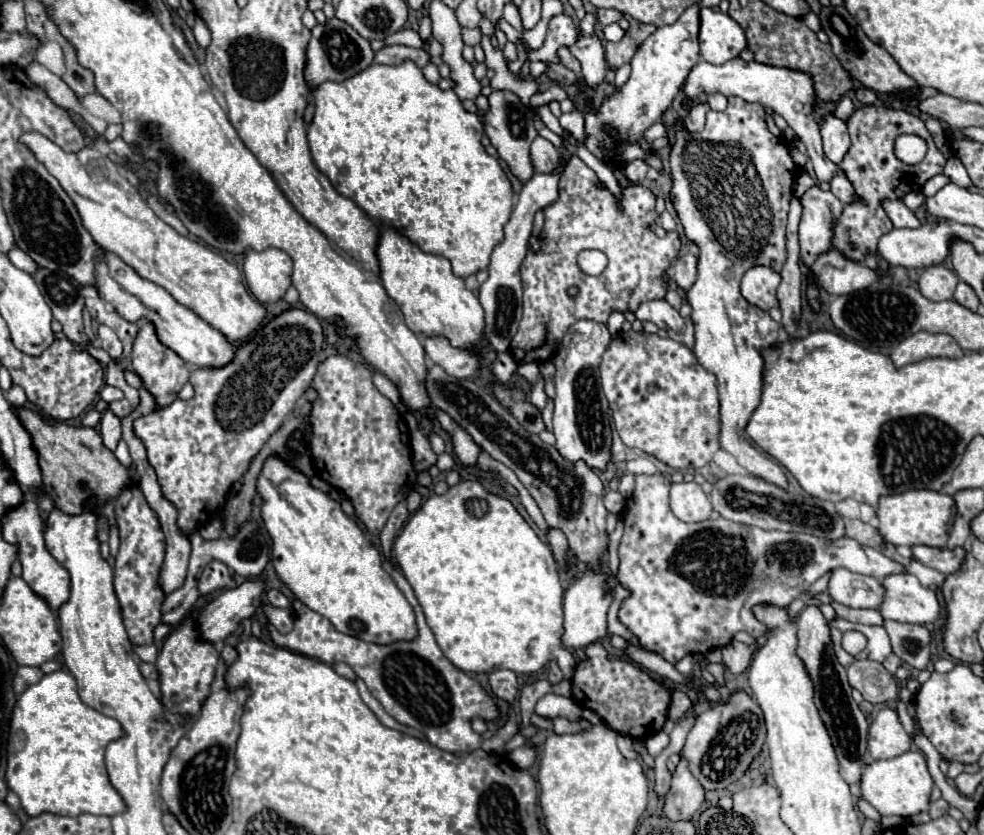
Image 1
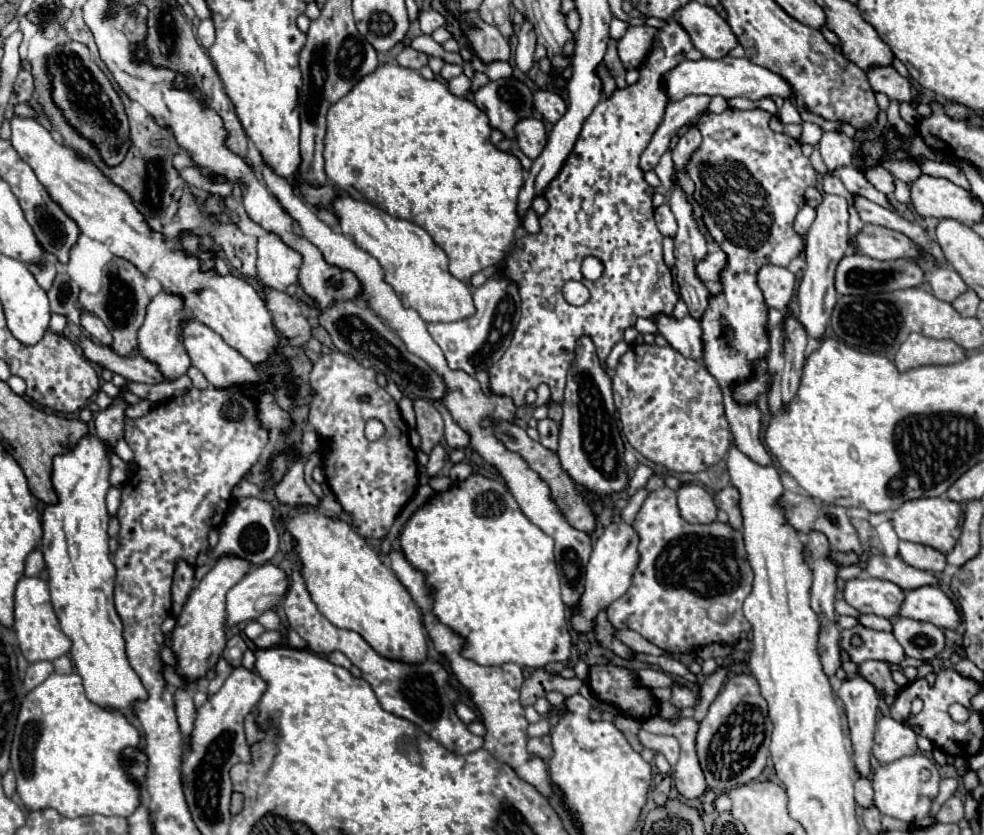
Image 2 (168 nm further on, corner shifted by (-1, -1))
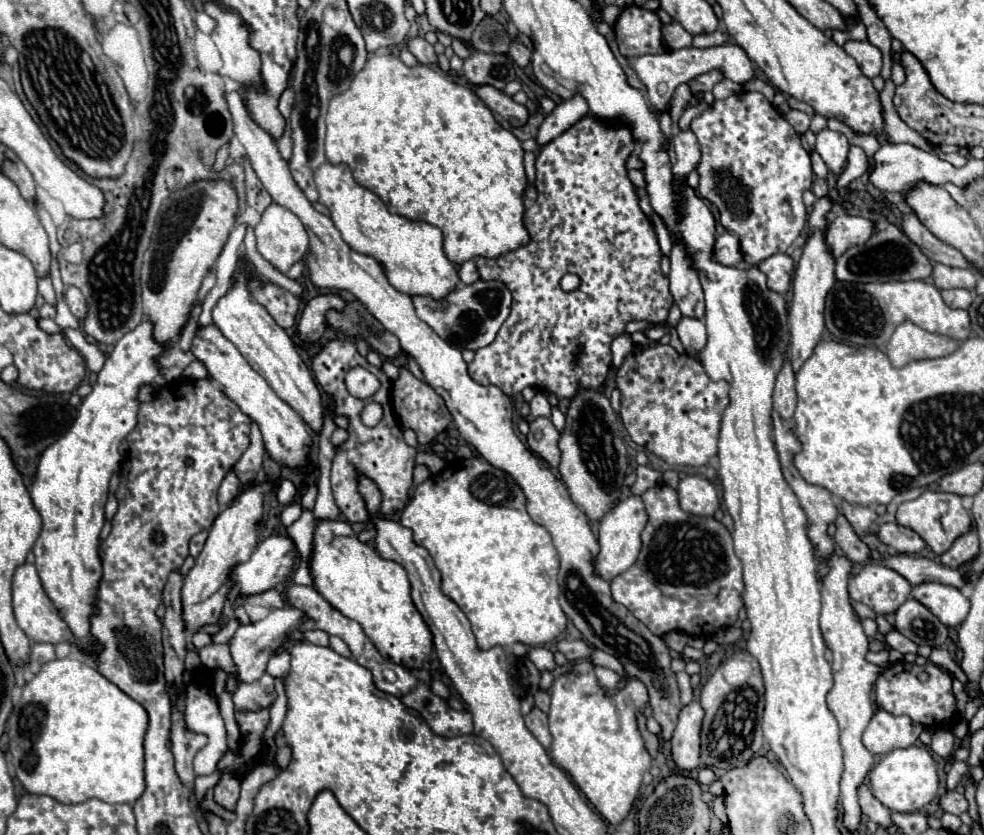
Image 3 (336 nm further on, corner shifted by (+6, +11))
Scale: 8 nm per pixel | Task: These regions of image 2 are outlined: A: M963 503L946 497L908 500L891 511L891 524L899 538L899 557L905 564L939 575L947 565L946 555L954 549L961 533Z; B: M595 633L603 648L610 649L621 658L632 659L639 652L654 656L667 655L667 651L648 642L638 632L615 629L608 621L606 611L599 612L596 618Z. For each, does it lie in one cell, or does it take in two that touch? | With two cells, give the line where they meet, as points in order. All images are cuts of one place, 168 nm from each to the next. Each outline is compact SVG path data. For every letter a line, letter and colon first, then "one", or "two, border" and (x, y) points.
A: two, border (899, 541), (906, 540), (929, 545), (939, 549), (945, 555)
B: two, border (615, 629), (614, 635), (635, 653)

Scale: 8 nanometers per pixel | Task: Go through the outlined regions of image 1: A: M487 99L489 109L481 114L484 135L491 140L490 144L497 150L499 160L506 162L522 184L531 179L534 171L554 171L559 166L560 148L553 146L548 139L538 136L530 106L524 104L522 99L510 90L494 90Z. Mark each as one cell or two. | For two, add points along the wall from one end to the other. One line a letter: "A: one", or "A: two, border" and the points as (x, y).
A: two, border (538, 136), (529, 145), (529, 158), (534, 170)

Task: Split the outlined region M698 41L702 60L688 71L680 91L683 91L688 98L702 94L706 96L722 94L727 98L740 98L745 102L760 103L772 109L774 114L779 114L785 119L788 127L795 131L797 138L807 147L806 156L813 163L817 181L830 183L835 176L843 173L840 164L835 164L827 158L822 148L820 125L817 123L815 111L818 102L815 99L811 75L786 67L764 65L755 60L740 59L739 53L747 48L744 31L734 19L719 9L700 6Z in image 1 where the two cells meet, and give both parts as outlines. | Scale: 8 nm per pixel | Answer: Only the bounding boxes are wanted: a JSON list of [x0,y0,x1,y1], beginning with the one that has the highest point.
[[699,9,747,65],[680,57,840,183]]

